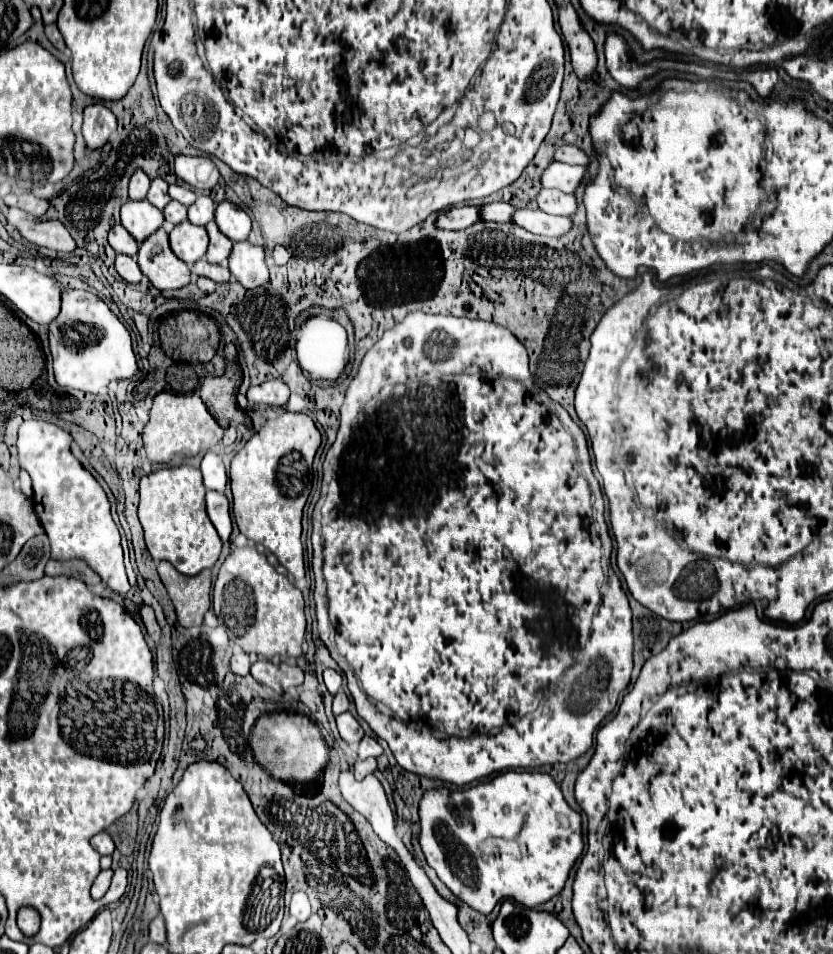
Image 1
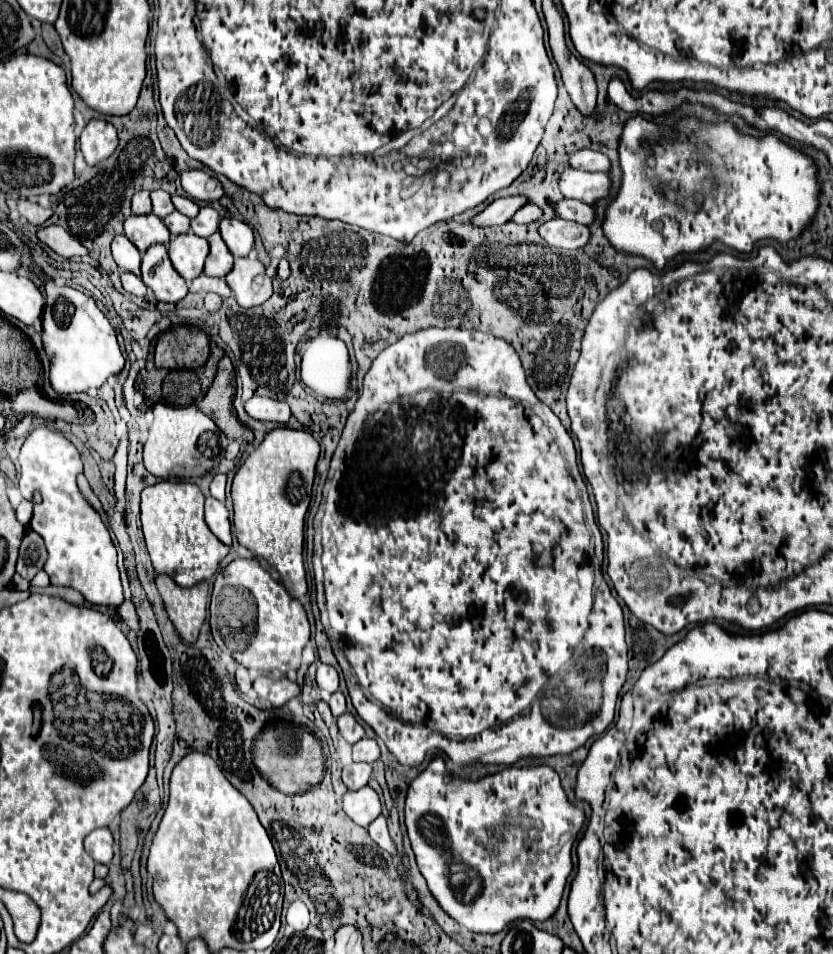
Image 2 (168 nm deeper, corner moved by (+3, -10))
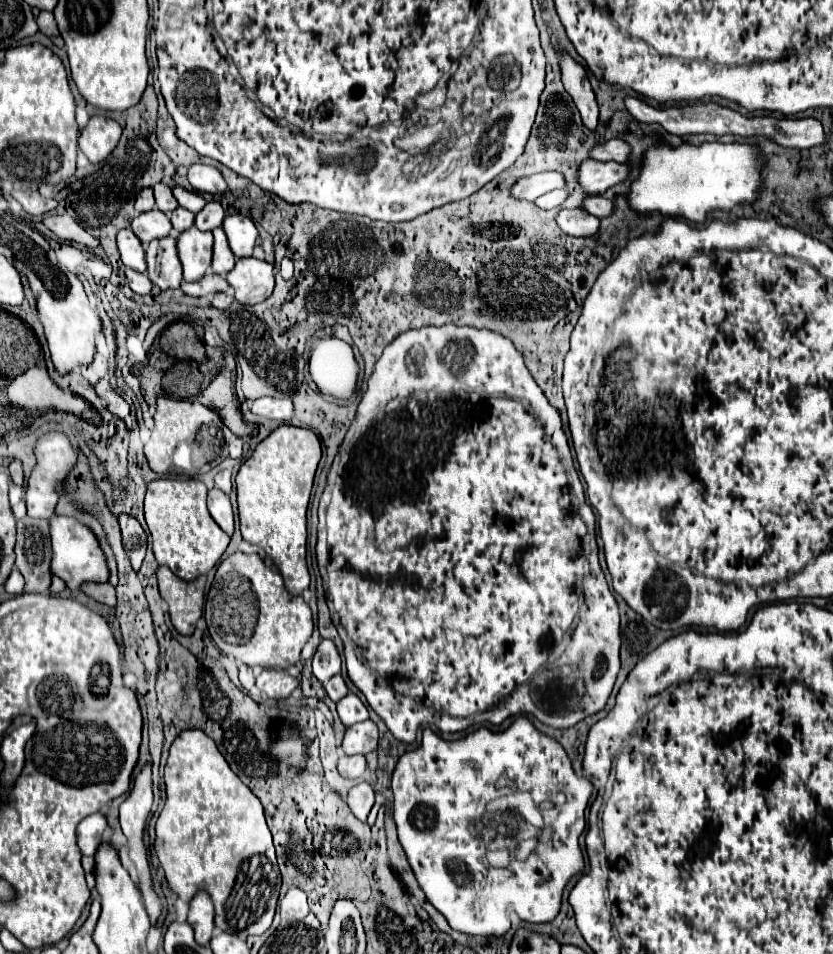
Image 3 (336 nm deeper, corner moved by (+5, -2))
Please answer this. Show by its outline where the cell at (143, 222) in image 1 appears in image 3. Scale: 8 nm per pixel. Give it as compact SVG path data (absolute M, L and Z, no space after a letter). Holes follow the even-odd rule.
M153 209L153 211L147 211L147 213L141 213L137 215L133 221L131 221L131 231L137 235L137 239L147 247L149 241L153 239L161 239L165 235L171 233L171 221L169 217L159 211L159 209Z

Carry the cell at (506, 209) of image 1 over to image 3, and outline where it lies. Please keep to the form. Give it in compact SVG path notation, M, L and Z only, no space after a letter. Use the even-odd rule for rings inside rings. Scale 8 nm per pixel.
M557 189L557 191L545 193L545 195L541 195L539 199L535 199L535 205L537 205L539 209L553 209L553 207L559 207L559 205L565 201L565 195L567 195L565 189Z

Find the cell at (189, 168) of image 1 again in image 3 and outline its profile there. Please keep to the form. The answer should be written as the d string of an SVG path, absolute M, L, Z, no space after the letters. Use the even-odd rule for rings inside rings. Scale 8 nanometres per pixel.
M201 163L191 165L187 177L189 177L189 183L203 193L223 193L227 189L227 183L219 173L219 169L209 165L201 165Z

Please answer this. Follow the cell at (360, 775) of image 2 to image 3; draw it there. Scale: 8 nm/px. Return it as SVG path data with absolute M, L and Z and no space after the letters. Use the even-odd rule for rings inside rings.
M341 755L339 759L339 773L345 779L361 779L367 769L367 761L363 755Z

